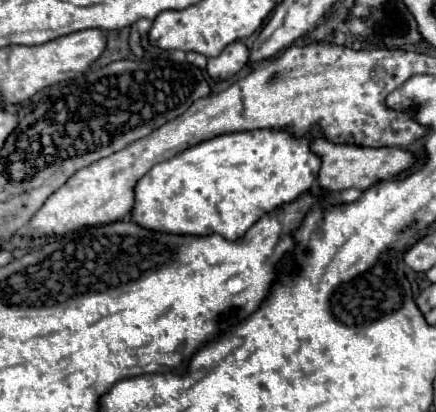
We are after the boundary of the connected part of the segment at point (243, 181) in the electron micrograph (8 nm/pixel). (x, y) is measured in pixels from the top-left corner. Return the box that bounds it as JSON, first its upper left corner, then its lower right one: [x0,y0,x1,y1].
[133,128,321,240]

